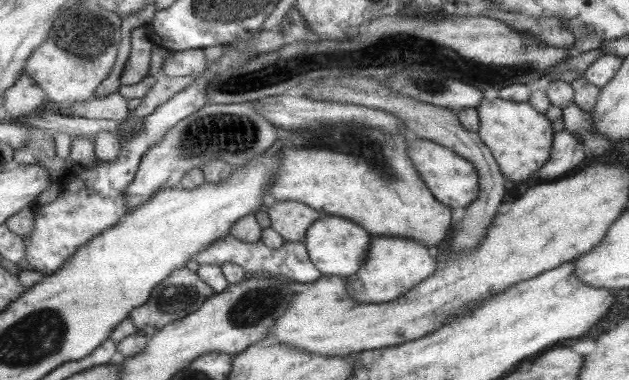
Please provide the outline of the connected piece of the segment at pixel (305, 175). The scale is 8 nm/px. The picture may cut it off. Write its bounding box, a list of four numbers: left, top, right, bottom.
[266,123,452,248]

